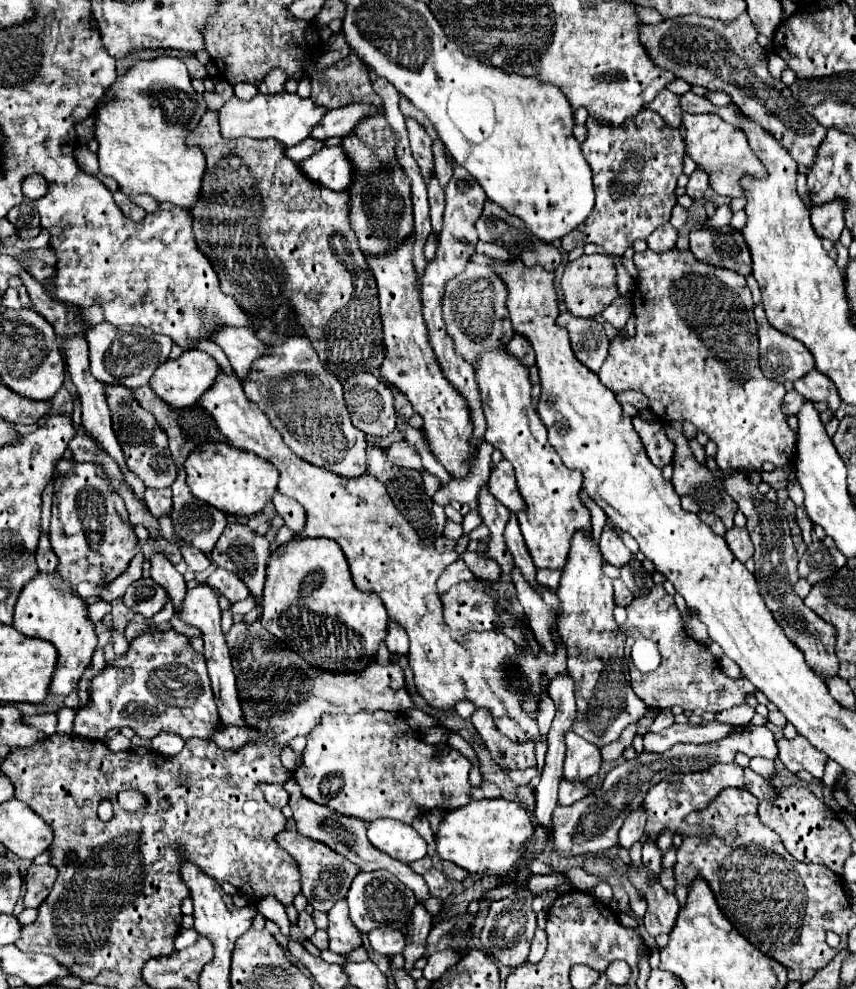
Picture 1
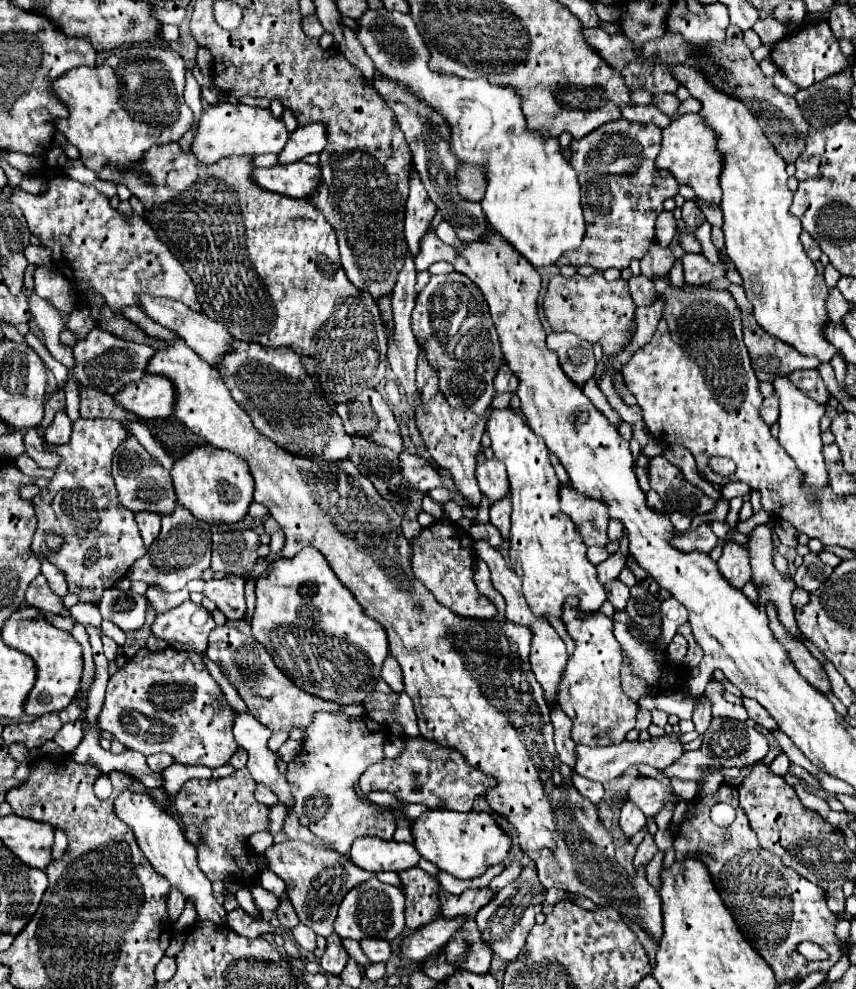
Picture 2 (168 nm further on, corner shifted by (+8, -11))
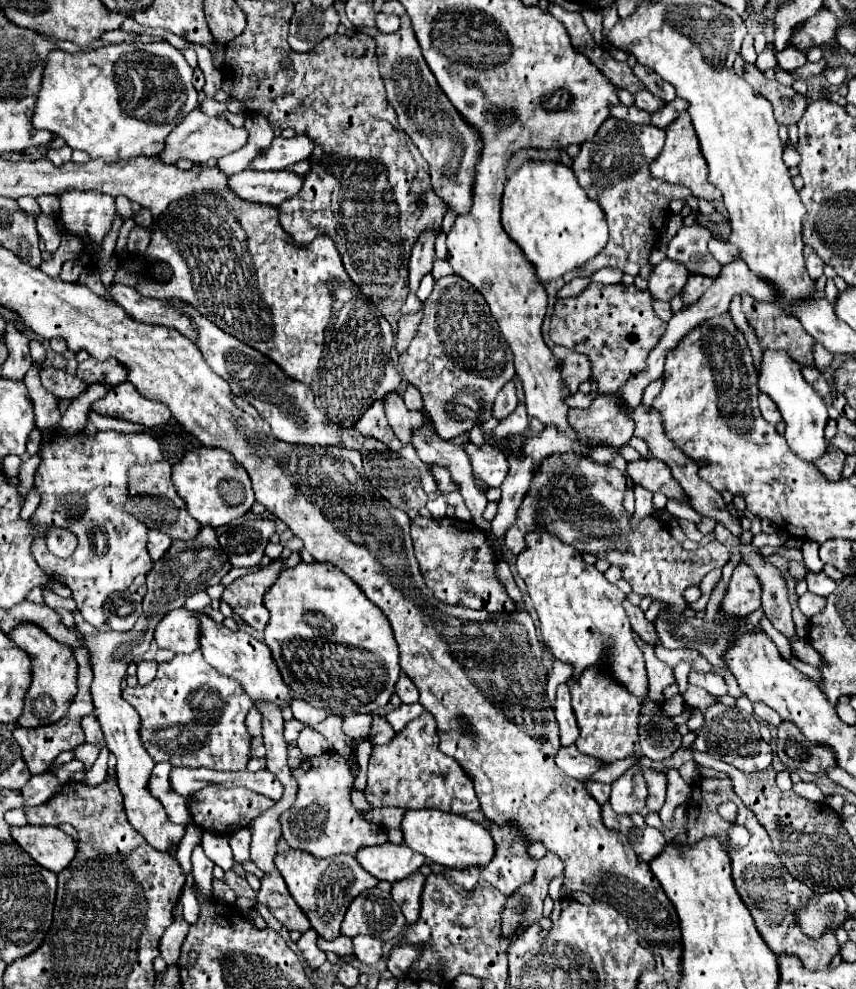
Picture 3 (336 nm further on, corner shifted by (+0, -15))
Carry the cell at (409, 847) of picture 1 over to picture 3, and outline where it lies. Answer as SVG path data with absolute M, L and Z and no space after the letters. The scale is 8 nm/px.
M384 843L378 847L362 847L356 859L370 875L388 883L408 877L410 873L418 871L426 863L424 855L410 851L410 847L406 847L404 843L402 845Z

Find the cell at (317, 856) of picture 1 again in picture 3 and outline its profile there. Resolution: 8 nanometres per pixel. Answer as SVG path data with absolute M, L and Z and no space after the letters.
M288 849L288 851L276 855L276 867L286 881L290 895L294 897L298 907L308 917L312 929L328 941L332 941L340 935L340 923L344 919L346 907L354 901L354 897L358 897L358 893L378 885L378 879L374 879L368 871L364 871L360 867L360 863L356 863L356 859L350 855L316 859L314 855L310 855L306 851Z

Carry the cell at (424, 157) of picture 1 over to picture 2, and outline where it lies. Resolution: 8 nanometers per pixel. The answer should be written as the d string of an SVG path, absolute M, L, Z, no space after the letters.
M412 167L410 169L410 195L406 201L406 227L404 227L404 237L408 251L418 253L418 243L422 235L426 233L432 217L436 213L436 205L430 201L426 189L422 187L418 171Z

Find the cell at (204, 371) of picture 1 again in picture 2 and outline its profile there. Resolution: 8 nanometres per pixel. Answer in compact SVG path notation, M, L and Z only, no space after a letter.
M148 373L146 379L122 387L114 397L126 411L142 419L164 419L174 413L176 387L168 377Z

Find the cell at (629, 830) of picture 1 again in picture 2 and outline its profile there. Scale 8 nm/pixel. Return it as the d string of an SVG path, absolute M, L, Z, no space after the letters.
M626 799L626 803L622 805L618 823L620 823L620 829L622 829L624 837L632 839L640 829L646 827L646 817L638 807L634 807L634 803L630 803L630 799Z

